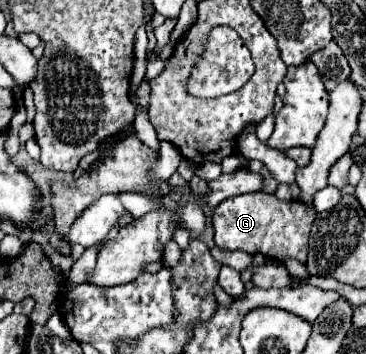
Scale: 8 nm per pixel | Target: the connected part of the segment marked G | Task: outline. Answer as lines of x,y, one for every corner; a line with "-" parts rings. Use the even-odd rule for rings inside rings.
252,192
224,200
214,210
214,242
224,250
244,250
248,254
262,254
270,260
296,258
306,262
308,236
316,210
300,200
278,200
276,194

